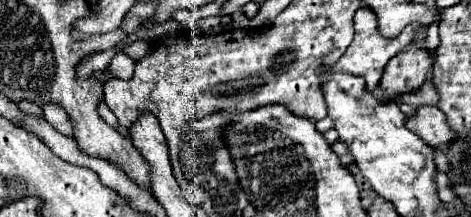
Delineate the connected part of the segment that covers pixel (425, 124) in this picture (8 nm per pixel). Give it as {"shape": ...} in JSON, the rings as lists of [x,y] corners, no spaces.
{"shape":[[[429,104],[419,106],[415,114],[407,116],[405,126],[417,136],[421,136],[429,146],[441,148],[443,152],[447,152],[451,138],[455,138],[453,130],[449,130],[445,122],[445,114],[437,106],[429,106]]]}

